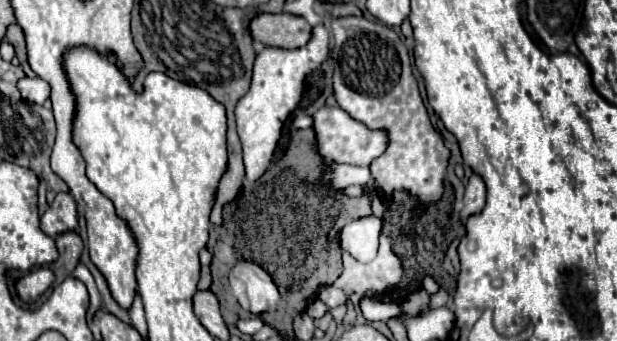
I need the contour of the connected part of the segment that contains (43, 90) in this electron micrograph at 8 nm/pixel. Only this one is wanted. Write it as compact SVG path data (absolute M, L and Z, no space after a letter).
M22 77L18 81L18 89L28 103L42 105L50 97L50 85L40 77Z

